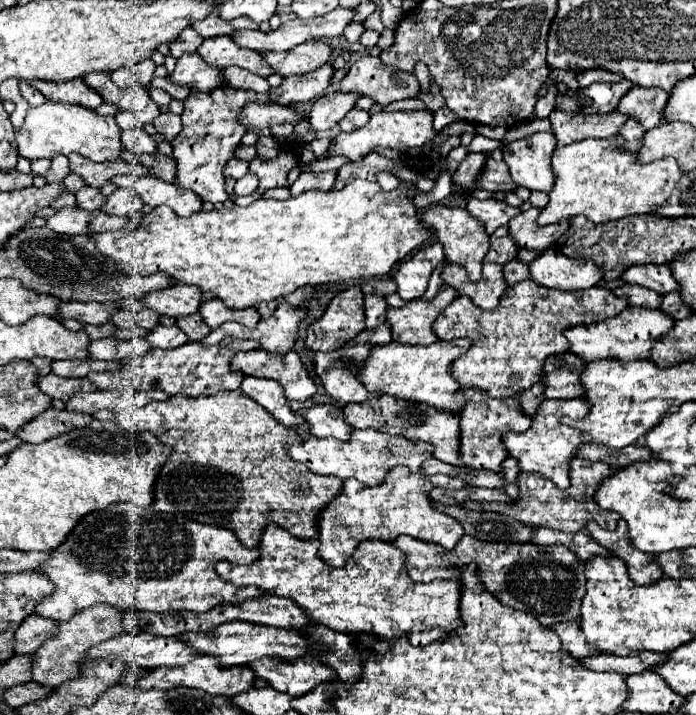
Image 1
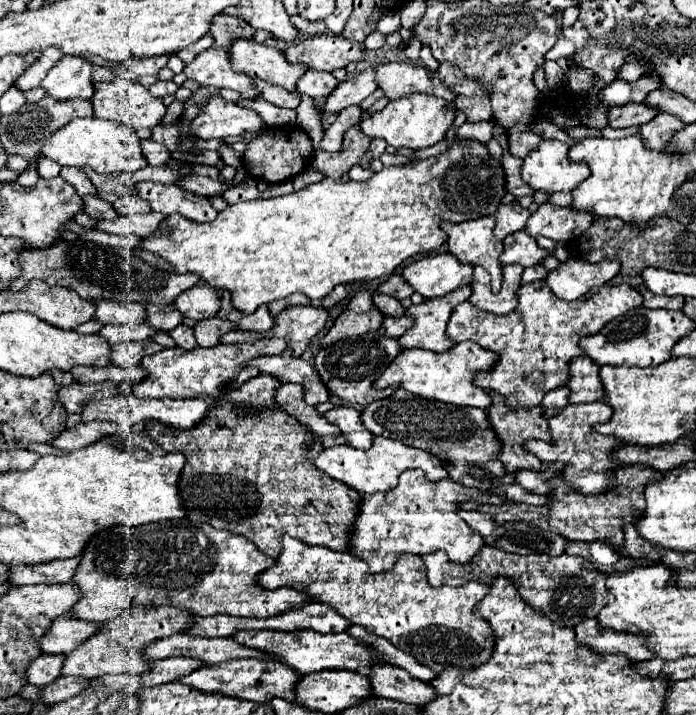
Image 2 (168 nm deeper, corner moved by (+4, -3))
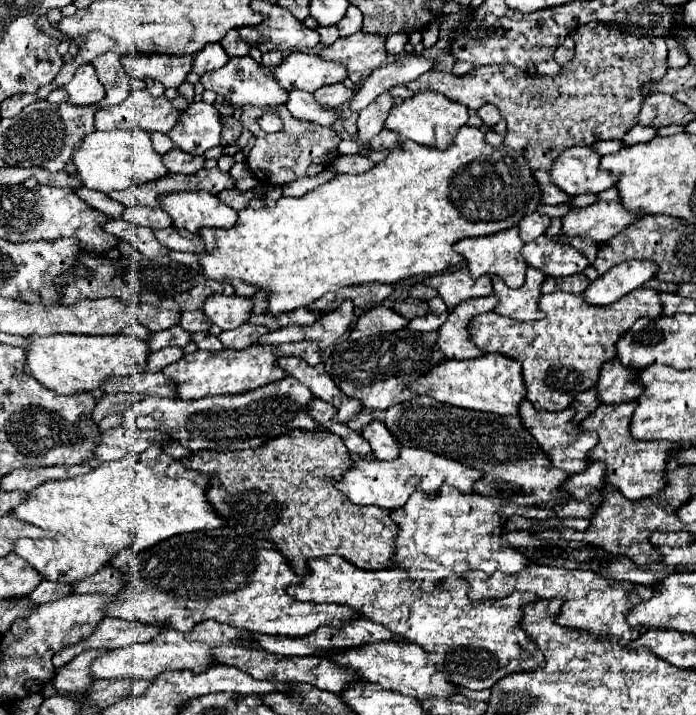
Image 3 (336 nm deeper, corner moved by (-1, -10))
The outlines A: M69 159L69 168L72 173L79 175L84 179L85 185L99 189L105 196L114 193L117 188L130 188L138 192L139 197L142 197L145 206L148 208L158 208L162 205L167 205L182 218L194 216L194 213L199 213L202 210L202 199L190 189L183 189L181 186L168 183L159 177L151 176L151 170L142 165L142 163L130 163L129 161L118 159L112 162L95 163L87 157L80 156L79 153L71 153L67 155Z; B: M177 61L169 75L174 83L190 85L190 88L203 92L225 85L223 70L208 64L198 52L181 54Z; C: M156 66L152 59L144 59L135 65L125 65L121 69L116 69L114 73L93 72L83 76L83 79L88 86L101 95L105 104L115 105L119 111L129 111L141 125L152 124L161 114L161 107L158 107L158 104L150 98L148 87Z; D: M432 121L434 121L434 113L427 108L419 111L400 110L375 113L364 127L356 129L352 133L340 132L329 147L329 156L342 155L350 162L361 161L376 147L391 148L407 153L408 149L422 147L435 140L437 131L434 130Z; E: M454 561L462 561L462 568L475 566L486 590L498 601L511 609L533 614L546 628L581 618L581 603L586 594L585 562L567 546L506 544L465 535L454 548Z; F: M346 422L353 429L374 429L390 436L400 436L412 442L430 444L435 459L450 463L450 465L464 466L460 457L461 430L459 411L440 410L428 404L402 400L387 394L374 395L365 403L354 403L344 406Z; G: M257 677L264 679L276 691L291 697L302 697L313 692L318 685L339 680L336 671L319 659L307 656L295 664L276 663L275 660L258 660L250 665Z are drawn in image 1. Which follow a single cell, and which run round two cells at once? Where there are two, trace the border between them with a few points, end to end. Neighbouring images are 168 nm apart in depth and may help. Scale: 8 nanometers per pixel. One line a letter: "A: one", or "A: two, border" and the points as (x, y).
A: two, border (150, 176), (132, 173), (117, 174), (112, 178), (116, 188)
B: one
C: two, border (109, 74), (109, 78), (120, 87), (127, 87), (133, 84), (142, 84), (147, 87)
D: one
E: one
F: one
G: one

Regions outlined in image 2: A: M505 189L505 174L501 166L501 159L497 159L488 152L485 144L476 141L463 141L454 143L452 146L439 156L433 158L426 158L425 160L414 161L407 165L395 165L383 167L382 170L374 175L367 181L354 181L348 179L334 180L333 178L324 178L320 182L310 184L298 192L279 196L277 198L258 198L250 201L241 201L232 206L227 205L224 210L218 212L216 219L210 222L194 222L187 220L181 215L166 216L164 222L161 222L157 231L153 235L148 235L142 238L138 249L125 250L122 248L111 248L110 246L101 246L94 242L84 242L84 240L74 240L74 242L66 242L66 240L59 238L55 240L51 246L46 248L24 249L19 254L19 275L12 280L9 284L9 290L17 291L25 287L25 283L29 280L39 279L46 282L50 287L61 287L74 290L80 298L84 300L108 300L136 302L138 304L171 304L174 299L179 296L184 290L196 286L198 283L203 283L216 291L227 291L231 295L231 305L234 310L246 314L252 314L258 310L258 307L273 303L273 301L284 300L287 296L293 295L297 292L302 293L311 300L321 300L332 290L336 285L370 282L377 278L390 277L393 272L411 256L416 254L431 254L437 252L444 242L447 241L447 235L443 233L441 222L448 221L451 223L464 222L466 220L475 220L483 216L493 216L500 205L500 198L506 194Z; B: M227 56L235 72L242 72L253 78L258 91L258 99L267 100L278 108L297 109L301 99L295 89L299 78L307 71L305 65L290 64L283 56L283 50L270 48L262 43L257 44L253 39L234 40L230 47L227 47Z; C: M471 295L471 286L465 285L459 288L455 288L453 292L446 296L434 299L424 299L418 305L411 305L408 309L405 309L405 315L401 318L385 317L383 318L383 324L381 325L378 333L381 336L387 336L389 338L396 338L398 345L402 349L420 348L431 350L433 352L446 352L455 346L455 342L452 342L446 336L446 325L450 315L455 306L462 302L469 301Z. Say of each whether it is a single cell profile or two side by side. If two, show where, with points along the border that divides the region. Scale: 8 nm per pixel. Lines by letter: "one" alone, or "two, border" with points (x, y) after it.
A: two, border (138, 249), (161, 257), (174, 272), (196, 274), (201, 282)
B: two, border (253, 79), (262, 79), (294, 91)
C: two, border (404, 315), (412, 321), (410, 327), (397, 339)

